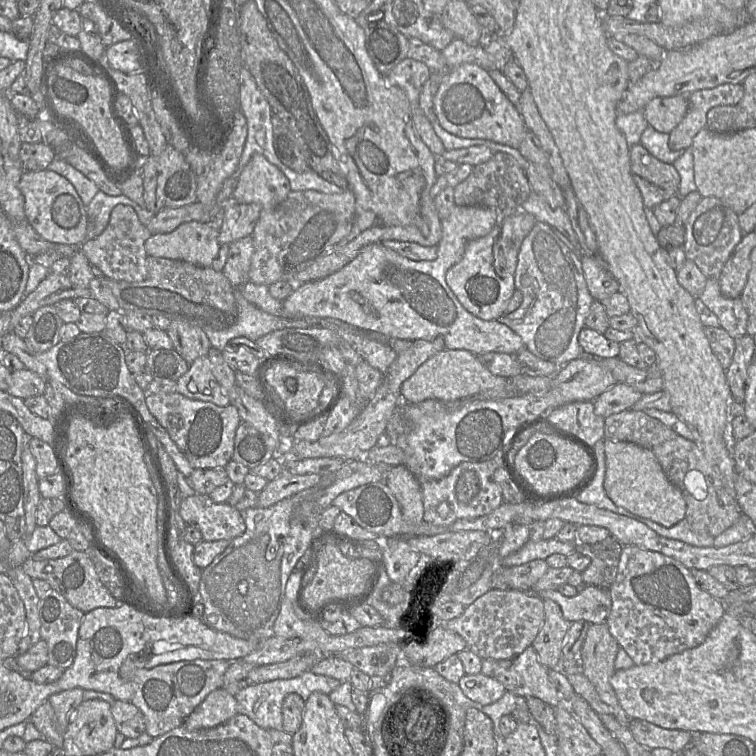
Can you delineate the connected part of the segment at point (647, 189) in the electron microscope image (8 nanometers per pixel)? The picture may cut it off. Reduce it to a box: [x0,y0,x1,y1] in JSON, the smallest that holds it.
[630,143,680,209]

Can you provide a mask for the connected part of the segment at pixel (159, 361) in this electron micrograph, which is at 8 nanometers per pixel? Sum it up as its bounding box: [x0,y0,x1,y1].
[146,348,190,381]

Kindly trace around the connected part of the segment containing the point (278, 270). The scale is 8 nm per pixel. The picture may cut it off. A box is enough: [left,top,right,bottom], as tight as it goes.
[249,188,355,286]

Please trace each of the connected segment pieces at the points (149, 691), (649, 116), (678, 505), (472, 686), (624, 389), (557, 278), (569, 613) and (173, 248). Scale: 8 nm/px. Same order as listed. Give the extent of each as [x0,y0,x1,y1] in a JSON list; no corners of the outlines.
[[121,655,229,738],[643,95,689,133],[604,440,686,528],[458,673,506,706],[593,383,642,419],[498,221,594,366],[536,585,612,624],[145,223,219,267]]

